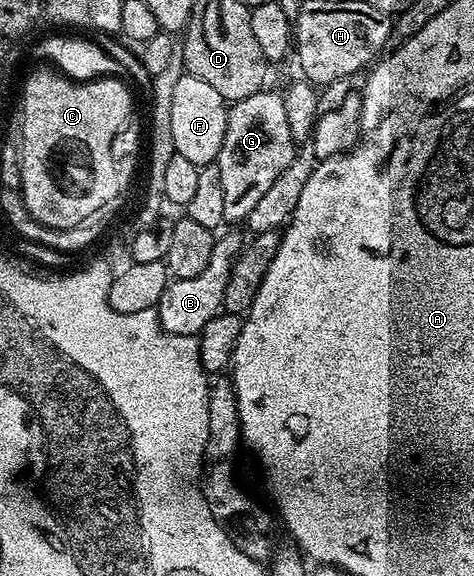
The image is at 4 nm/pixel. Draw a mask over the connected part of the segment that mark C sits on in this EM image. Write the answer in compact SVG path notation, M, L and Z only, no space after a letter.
M55 69L46 70L33 72L23 83L23 106L21 106L21 112L24 117L24 141L20 153L21 183L19 191L23 196L25 205L29 209L29 213L34 219L41 221L41 225L54 228L81 226L83 220L89 217L93 211L103 207L103 199L111 199L111 194L117 189L114 177L109 174L111 166L109 166L105 157L105 152L109 150L113 128L132 118L131 91L122 83L124 80L119 77L90 79L87 82L79 82L75 79L67 78L67 76L60 74Z

